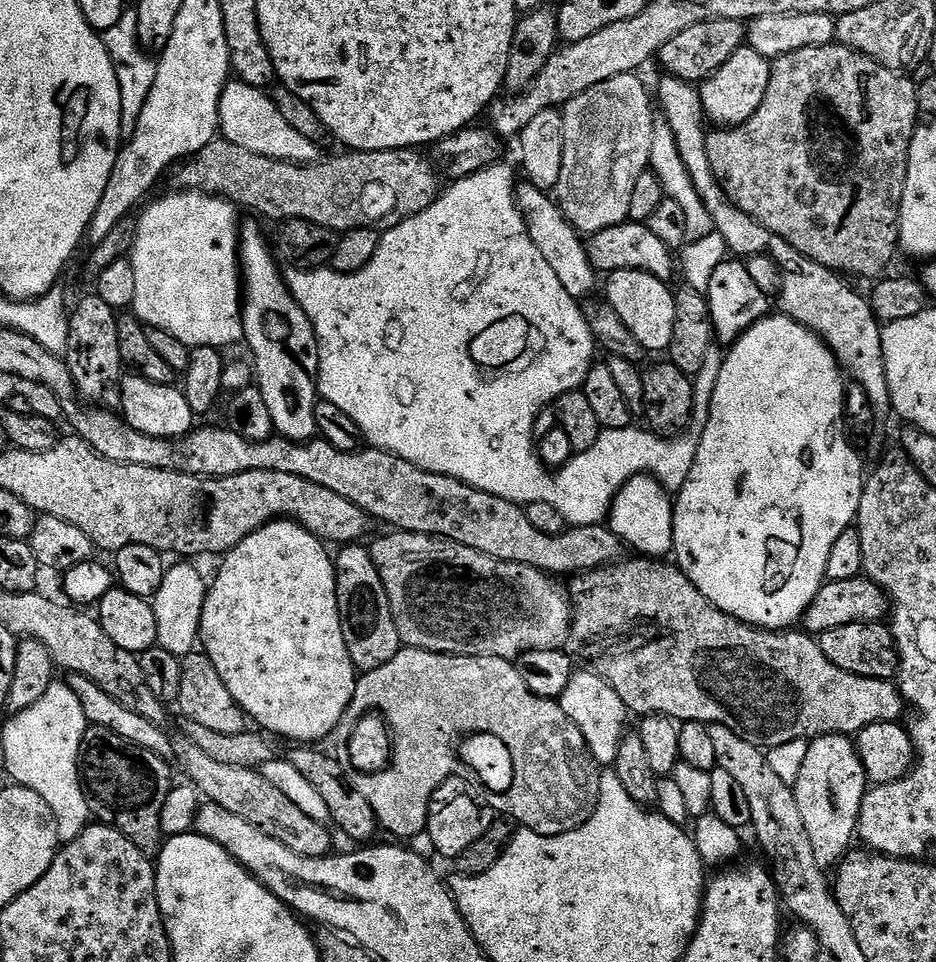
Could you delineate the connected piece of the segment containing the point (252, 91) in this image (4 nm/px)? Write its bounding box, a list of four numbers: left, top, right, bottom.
[219,79,322,164]

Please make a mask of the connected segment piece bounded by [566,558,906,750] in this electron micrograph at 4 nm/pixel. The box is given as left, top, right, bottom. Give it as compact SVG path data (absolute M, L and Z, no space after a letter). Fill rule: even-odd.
M621 558L604 568L595 568L571 577L566 591L572 602L572 629L568 635L566 648L579 663L580 660L584 663L581 665L585 669L595 672L611 686L614 694L618 694L618 698L622 698L629 713L636 715L637 712L637 717L640 718L668 716L677 722L697 720L699 724L721 724L726 726L726 730L734 730L734 734L738 734L738 738L746 738L746 742L767 750L795 740L811 742L818 736L855 737L856 733L862 731L866 726L874 726L874 722L899 721L904 708L906 712L906 701L900 695L899 687L892 680L862 678L858 674L850 674L850 670L841 670L840 667L834 666L834 662L830 662L830 658L826 658L826 654L822 654L822 646L815 635L803 630L771 632L768 628L755 628L753 624L747 624L718 610L718 606L714 606L714 602L710 602L710 598L706 598L702 594L702 590L698 590L698 586L694 586L694 582L690 582L690 578L675 563L665 562L660 558L628 559Z

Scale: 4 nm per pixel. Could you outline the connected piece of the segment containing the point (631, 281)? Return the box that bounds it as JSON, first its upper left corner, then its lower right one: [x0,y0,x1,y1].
[606,270,676,353]

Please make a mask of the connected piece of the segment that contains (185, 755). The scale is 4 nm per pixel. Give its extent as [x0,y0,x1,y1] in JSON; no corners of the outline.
[175,738,333,860]

